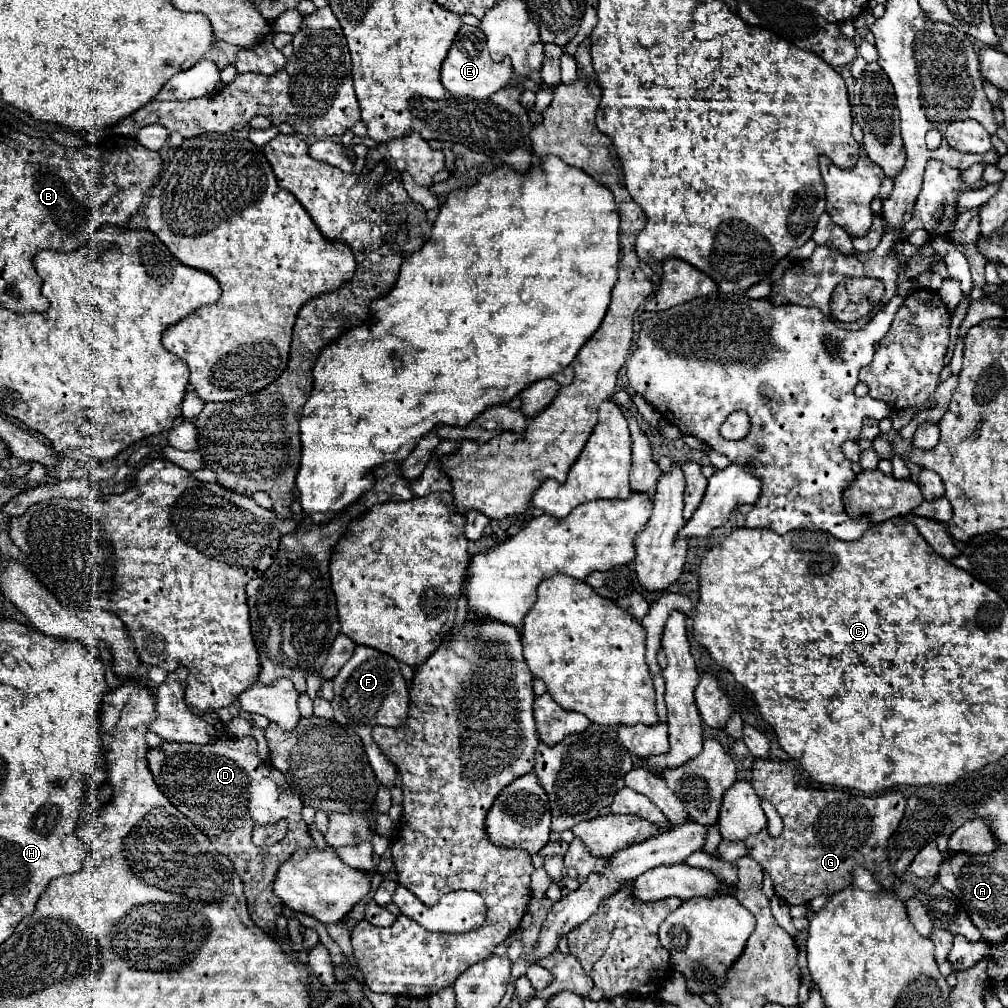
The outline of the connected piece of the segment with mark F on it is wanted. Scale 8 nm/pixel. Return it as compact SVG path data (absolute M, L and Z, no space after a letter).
M358 645L352 659L340 669L340 673L332 679L334 681L334 719L342 725L348 725L356 729L356 733L362 739L364 751L368 755L368 761L386 787L396 785L396 769L394 765L382 755L380 747L372 739L372 729L376 725L386 727L402 727L408 717L408 685L406 679L400 673L398 661L386 653L380 653L378 649L370 649L364 645Z

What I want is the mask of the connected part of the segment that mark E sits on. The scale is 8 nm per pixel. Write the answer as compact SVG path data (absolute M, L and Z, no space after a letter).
M462 25L460 31L456 33L456 39L442 63L442 85L458 97L474 97L474 99L484 99L496 93L498 89L506 87L508 81L512 79L512 65L508 59L504 61L492 61L488 55L488 47L484 41L484 31L478 27Z

